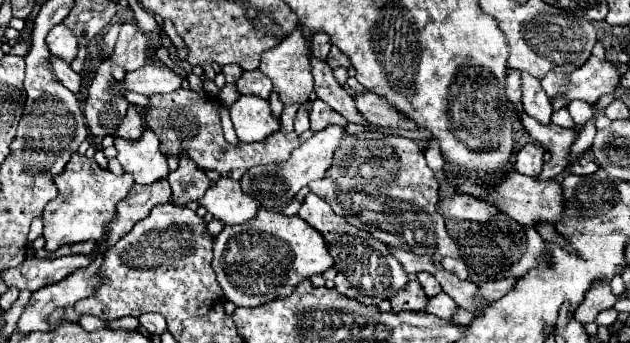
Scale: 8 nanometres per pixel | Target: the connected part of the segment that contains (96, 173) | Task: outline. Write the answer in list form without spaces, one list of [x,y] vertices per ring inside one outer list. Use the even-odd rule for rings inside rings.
[[[72,154],[72,160],[60,176],[56,176],[58,196],[44,208],[44,240],[46,252],[54,252],[64,244],[76,244],[84,240],[98,242],[104,236],[104,226],[116,216],[116,202],[128,196],[132,188],[132,176],[116,176],[110,170],[102,170],[96,160],[88,160],[82,154]]]

